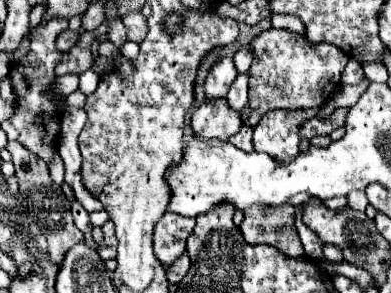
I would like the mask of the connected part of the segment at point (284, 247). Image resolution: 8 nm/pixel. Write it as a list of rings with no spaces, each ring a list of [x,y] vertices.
[[[289,203],[277,205],[277,207],[253,205],[253,207],[247,207],[243,211],[243,215],[245,215],[245,219],[239,225],[239,229],[249,245],[271,245],[275,249],[281,249],[281,253],[285,253],[289,257],[303,255],[303,245],[299,241],[297,229],[295,229],[295,207],[293,205],[289,205]]]

